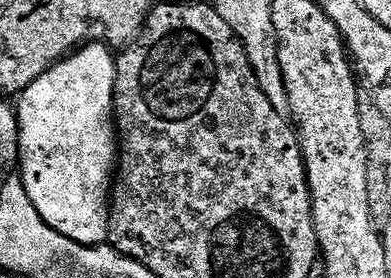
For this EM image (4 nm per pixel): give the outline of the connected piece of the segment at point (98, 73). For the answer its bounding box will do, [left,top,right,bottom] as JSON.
[16,42,116,246]

